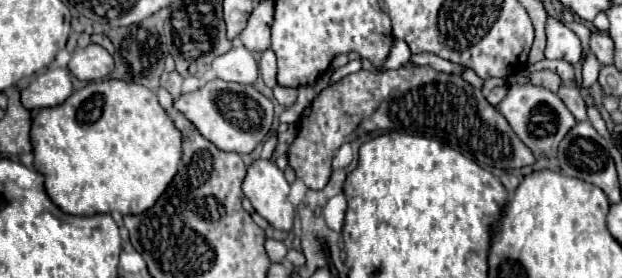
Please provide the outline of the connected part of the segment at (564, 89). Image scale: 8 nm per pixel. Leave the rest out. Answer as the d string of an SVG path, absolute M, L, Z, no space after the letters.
M561 86L557 96L565 102L565 106L571 110L571 114L575 116L577 122L585 122L587 120L587 110L585 110L585 100L581 98L579 86Z

